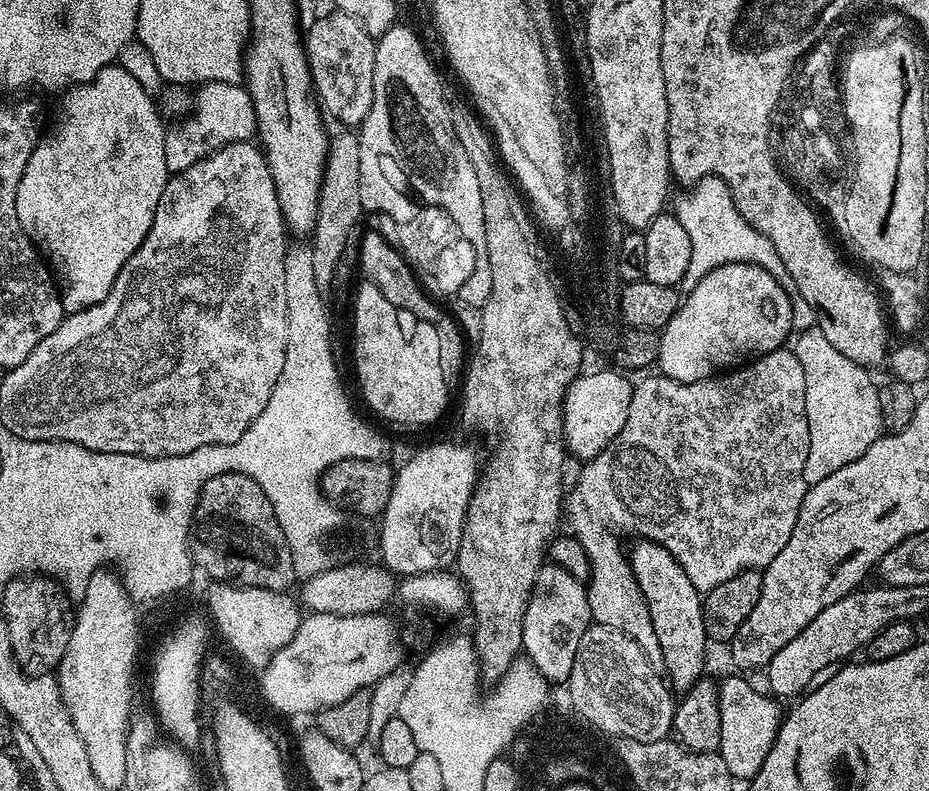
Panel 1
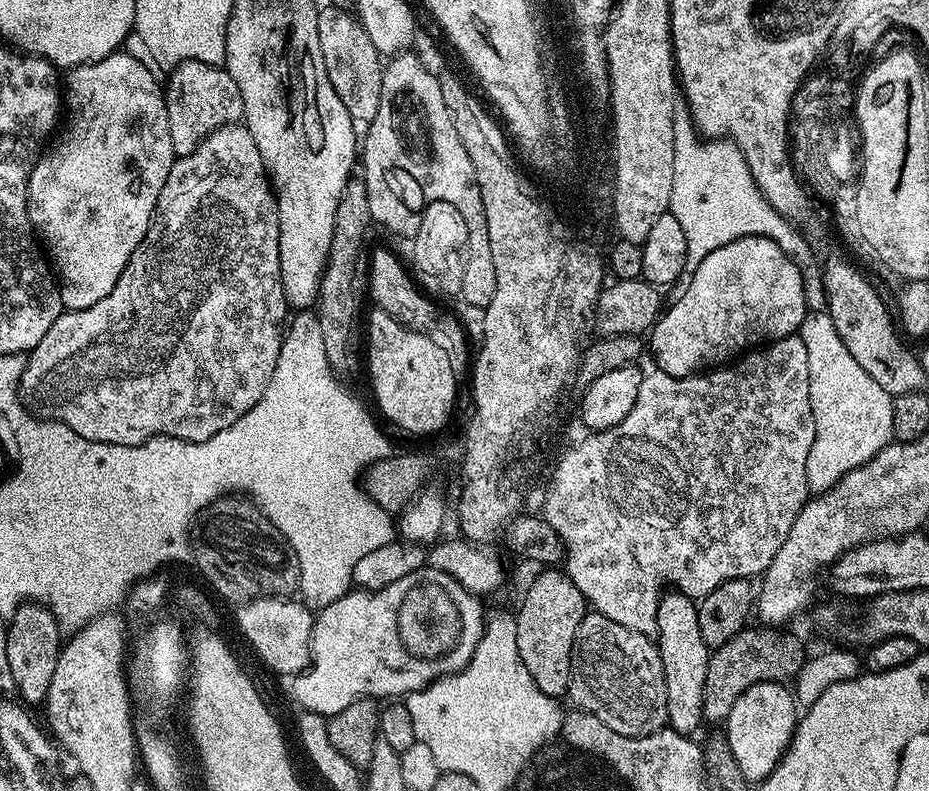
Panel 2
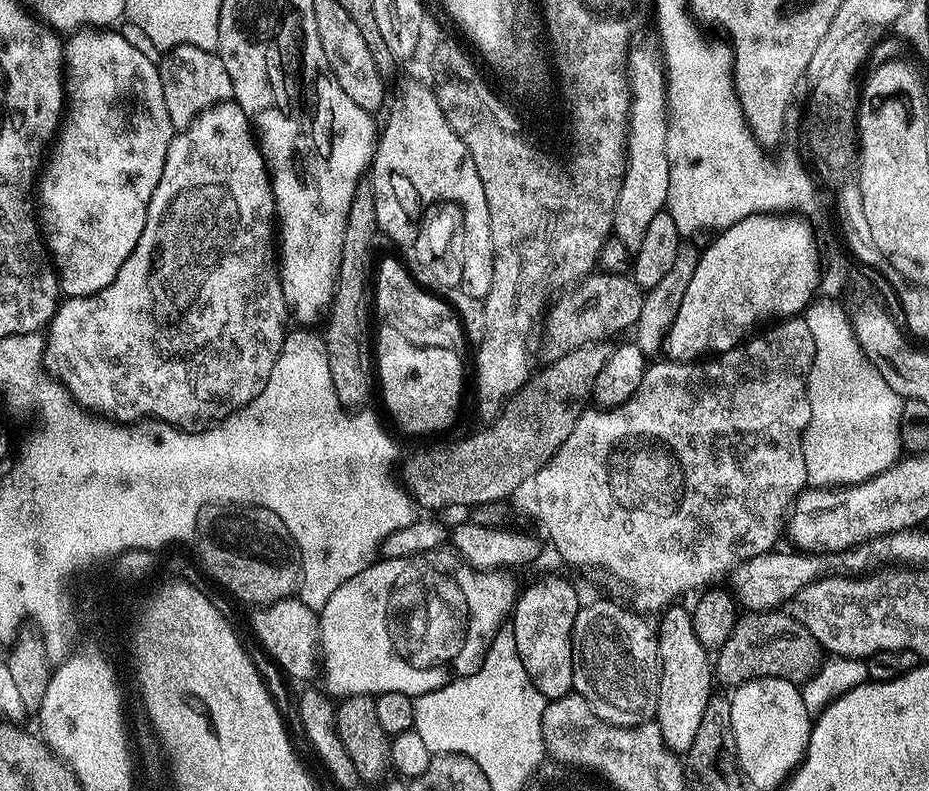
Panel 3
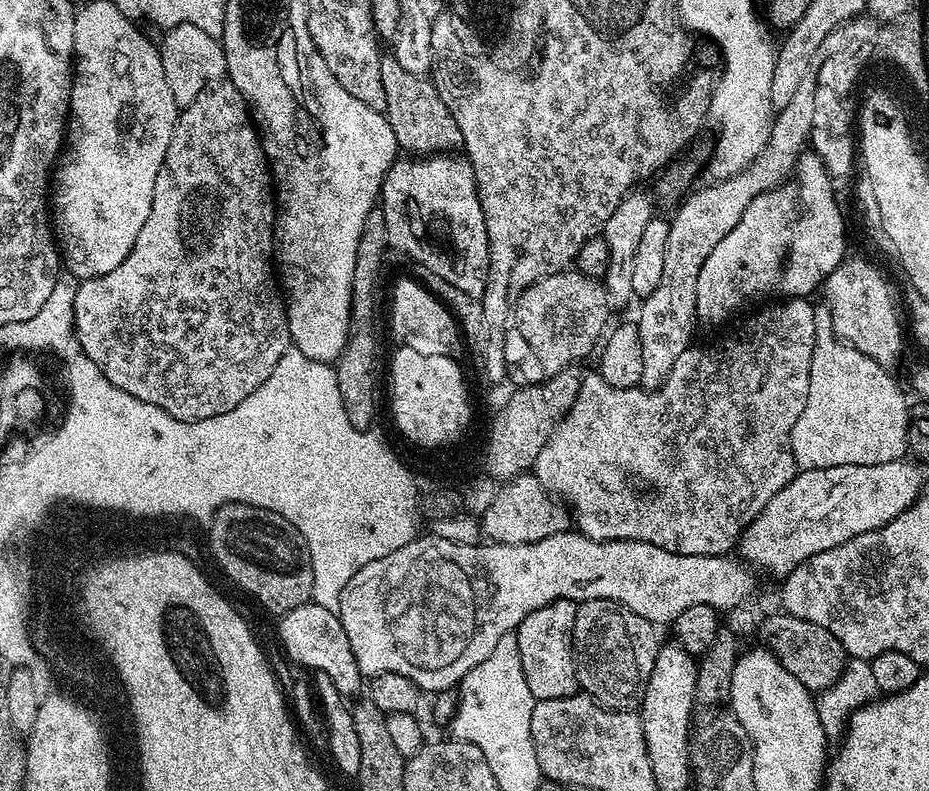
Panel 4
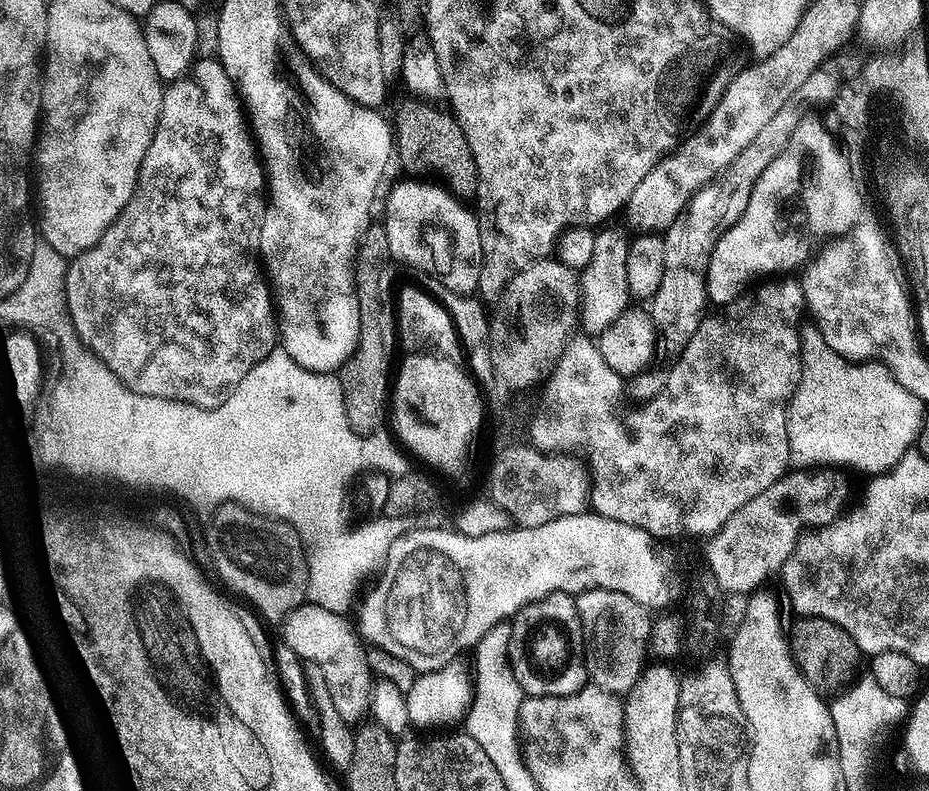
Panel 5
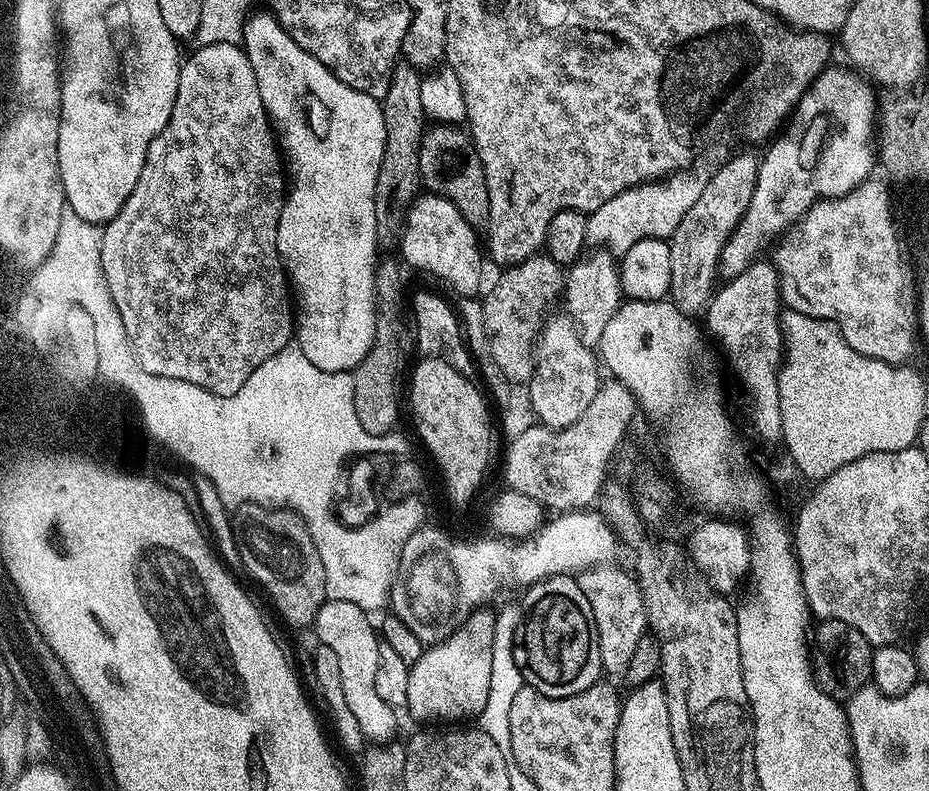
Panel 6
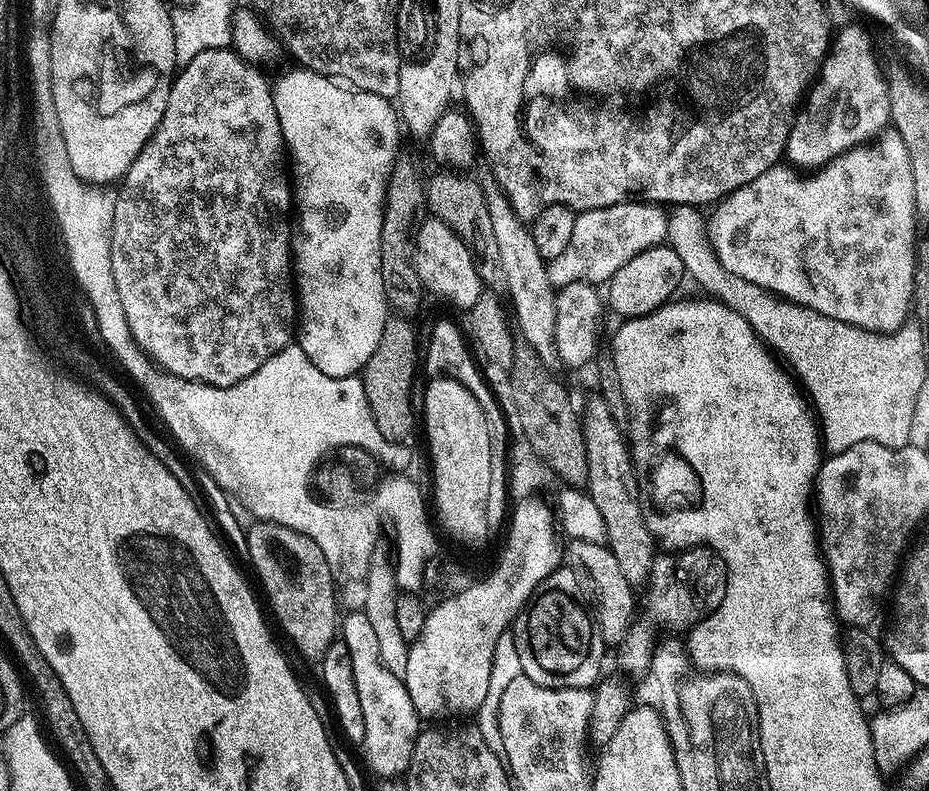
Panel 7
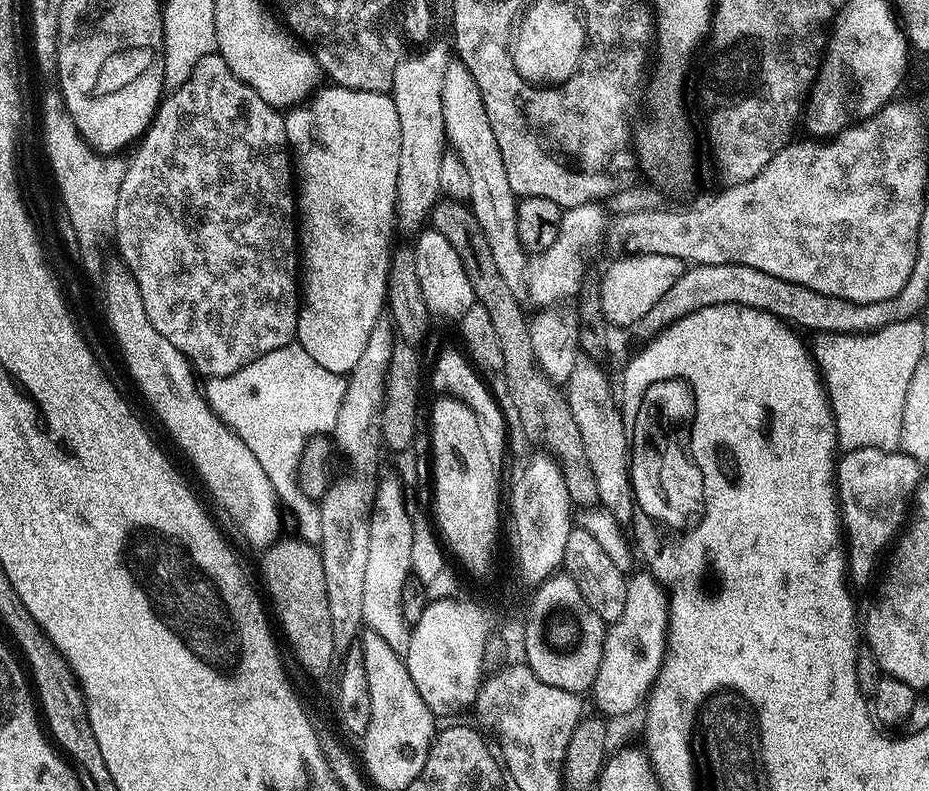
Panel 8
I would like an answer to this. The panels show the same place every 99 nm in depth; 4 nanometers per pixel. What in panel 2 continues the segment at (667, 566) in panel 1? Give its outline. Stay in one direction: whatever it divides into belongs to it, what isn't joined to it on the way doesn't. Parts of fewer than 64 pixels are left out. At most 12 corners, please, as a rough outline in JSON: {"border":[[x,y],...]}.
{"border":[[661,595],[655,641],[668,724],[695,733],[710,649],[697,601]]}

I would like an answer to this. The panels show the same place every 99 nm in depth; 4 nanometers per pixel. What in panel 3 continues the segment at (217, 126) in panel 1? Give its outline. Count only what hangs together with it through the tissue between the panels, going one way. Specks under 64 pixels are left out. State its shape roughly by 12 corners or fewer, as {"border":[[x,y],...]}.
{"border":[[183,44],[158,67],[173,129],[233,99],[216,52]]}

